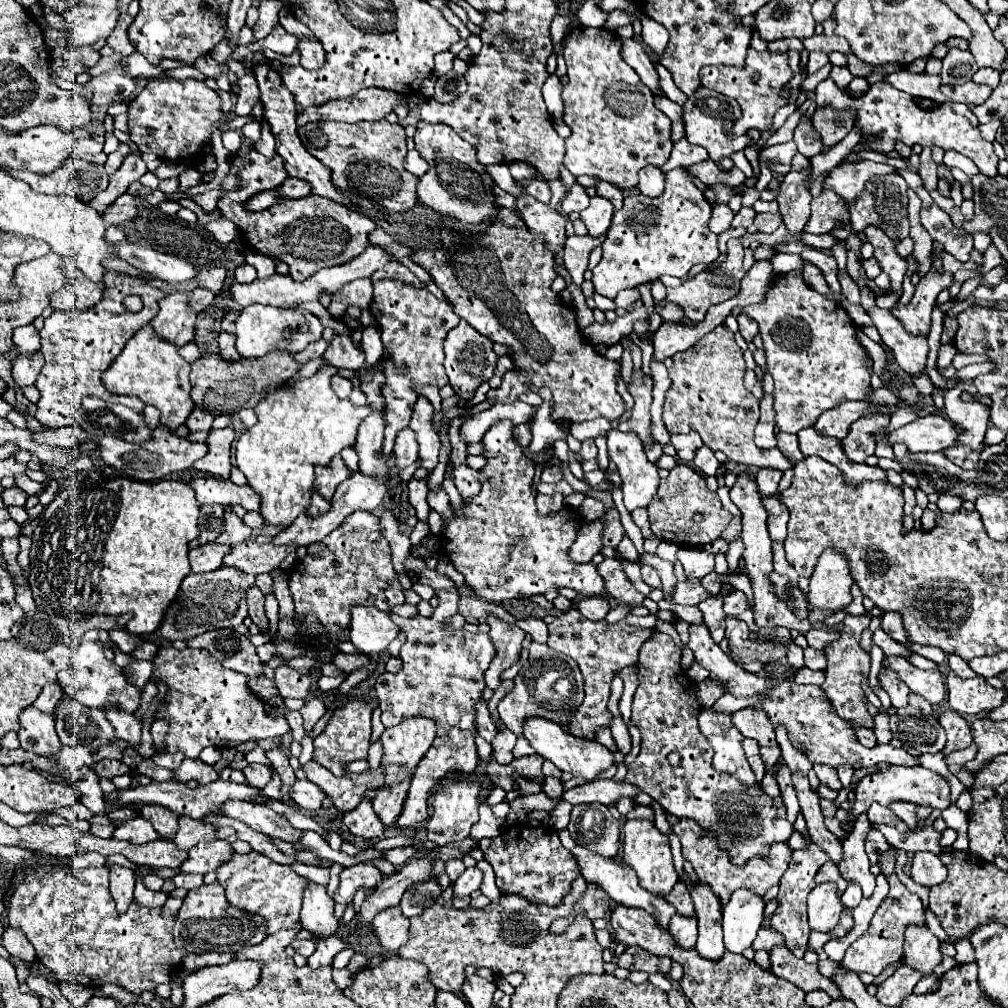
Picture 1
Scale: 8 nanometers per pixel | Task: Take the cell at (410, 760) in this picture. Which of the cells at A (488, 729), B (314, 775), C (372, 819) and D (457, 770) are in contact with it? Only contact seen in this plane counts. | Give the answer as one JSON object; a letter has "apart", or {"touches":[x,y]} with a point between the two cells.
{"A":"apart","B":{"touches":[383,775]},"C":"apart","D":{"touches":[432,742]}}

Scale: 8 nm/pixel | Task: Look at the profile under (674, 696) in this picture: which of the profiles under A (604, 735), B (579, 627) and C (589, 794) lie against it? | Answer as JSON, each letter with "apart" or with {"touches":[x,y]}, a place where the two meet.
{"A":"apart","B":{"touches":[640,648]},"C":{"touches":[633,784]}}

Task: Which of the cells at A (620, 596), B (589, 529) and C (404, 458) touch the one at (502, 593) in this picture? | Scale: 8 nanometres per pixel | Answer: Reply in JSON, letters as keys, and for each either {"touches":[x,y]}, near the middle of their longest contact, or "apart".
{"A":{"touches":[603,580]},"B":{"touches":[571,545]},"C":"apart"}

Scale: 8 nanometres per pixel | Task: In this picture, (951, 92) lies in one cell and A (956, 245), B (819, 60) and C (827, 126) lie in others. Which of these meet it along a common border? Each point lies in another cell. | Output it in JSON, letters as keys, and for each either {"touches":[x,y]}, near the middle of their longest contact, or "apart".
{"A":"apart","B":"apart","C":"apart"}

